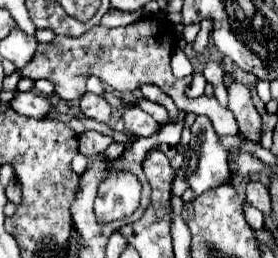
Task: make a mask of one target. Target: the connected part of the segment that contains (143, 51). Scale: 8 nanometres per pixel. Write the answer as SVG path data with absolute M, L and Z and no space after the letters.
M149 16L123 28L97 26L97 28L91 28L81 38L55 36L51 42L39 44L37 54L21 70L21 76L27 76L31 80L47 78L49 82L53 82L57 96L67 102L83 98L83 94L87 92L85 82L89 76L101 78L105 84L109 84L117 92L133 92L133 90L139 90L143 84L157 84L167 96L173 98L179 110L205 114L211 118L215 132L219 136L229 136L229 134L235 136L239 132L235 116L225 106L221 106L215 96L199 96L195 100L185 96L185 88L189 86L192 75L184 78L173 76L171 56L176 34L169 29L174 29L172 23Z

